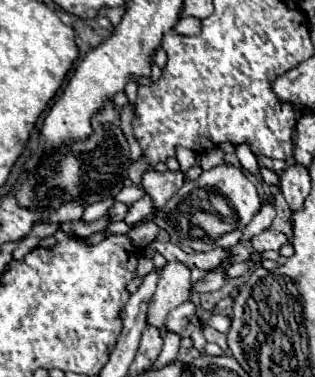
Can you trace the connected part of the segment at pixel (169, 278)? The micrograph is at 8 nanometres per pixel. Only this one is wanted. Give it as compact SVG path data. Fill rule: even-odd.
M170 261L160 271L156 293L148 307L148 323L166 331L166 315L188 301L192 295L192 281L190 281L190 267L180 261Z

